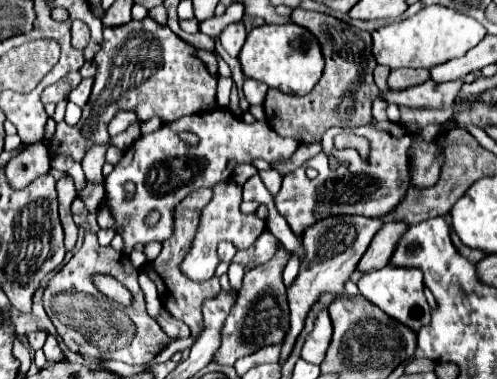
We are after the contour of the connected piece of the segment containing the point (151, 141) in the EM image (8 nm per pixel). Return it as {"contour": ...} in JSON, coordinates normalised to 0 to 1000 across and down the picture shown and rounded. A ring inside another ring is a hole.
{"contour":[[[431,290],[414,301],[398,301],[398,311],[358,311],[342,327],[322,332],[314,348],[282,359],[229,438],[229,454],[209,475],[217,538],[229,559],[237,615],[249,636],[249,670],[260,673],[274,644],[298,639],[330,639],[346,612],[346,554],[350,544],[398,496],[431,496],[435,480],[467,464],[475,433],[507,427],[511,417],[527,417],[535,427],[559,427],[584,417],[600,391],[592,364],[559,359],[535,317],[515,317],[495,327],[475,311],[463,290]],[[366,343],[402,348],[402,380],[394,391],[378,391],[358,354]],[[270,480],[274,507],[266,522],[249,517],[249,485]],[[302,559],[322,559],[318,591],[306,602],[290,586]]]}

